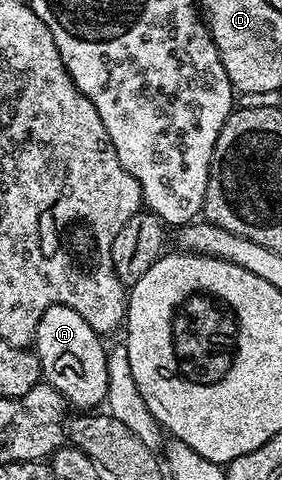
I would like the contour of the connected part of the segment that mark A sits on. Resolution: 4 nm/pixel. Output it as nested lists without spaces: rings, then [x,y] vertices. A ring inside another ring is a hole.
[[[53,306],[44,312],[44,316],[40,316],[40,324],[36,328],[33,349],[36,351],[42,365],[43,379],[49,385],[58,389],[73,409],[75,406],[75,411],[90,412],[101,407],[106,401],[106,393],[108,392],[106,357],[108,350],[106,346],[102,347],[102,342],[103,339],[91,328],[88,320],[84,320],[84,316],[80,316],[80,312],[72,312],[72,308]]]

